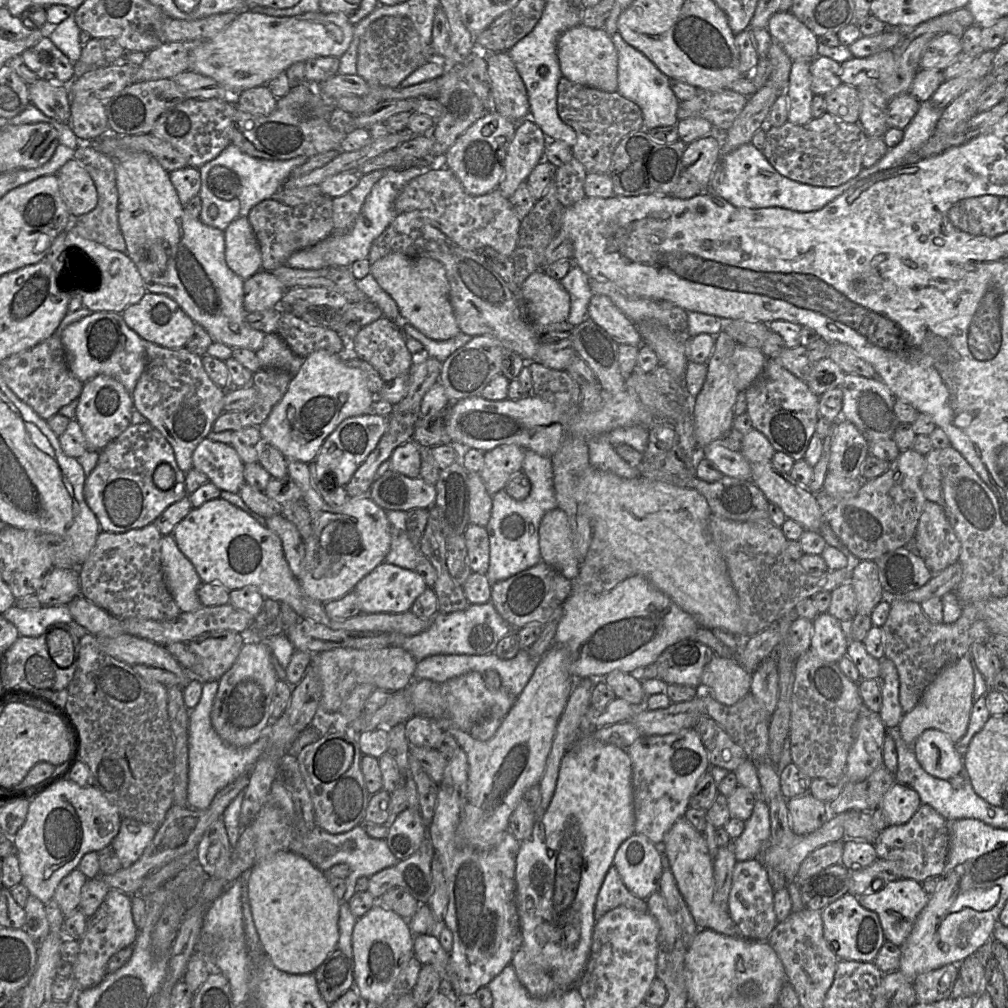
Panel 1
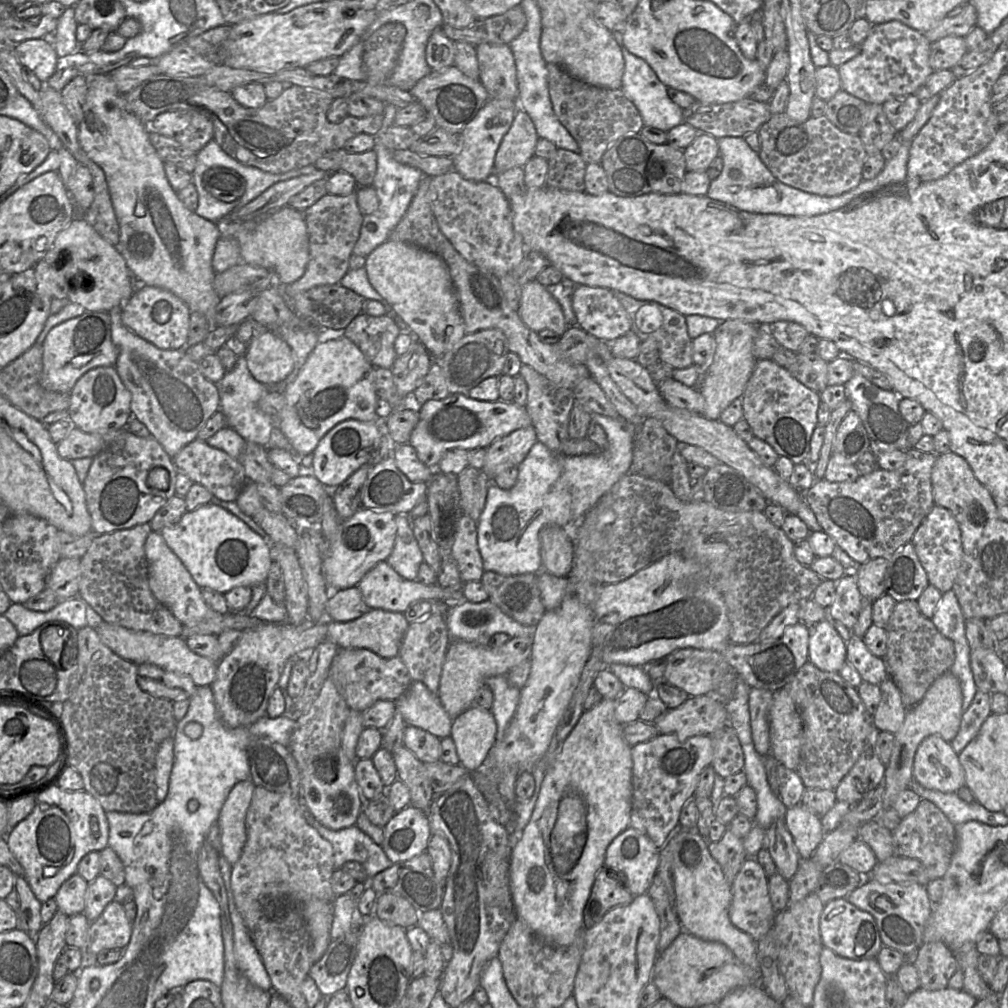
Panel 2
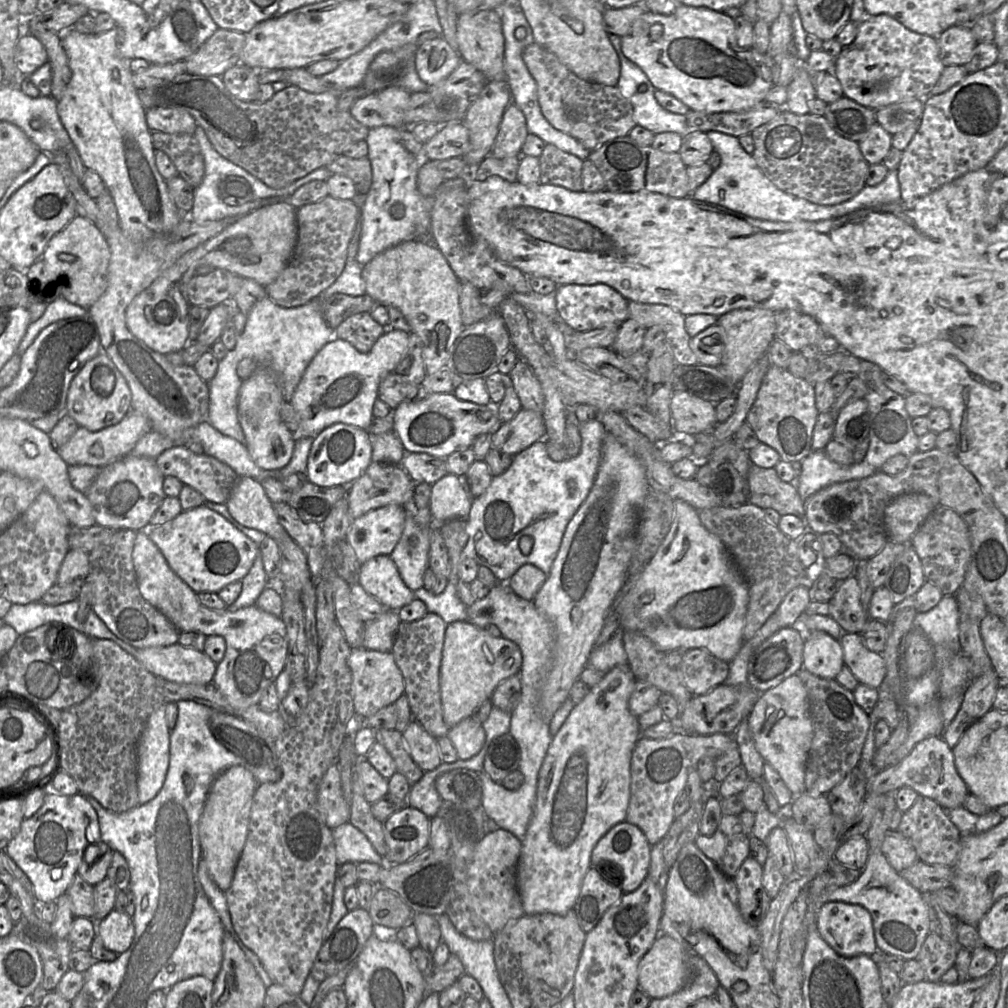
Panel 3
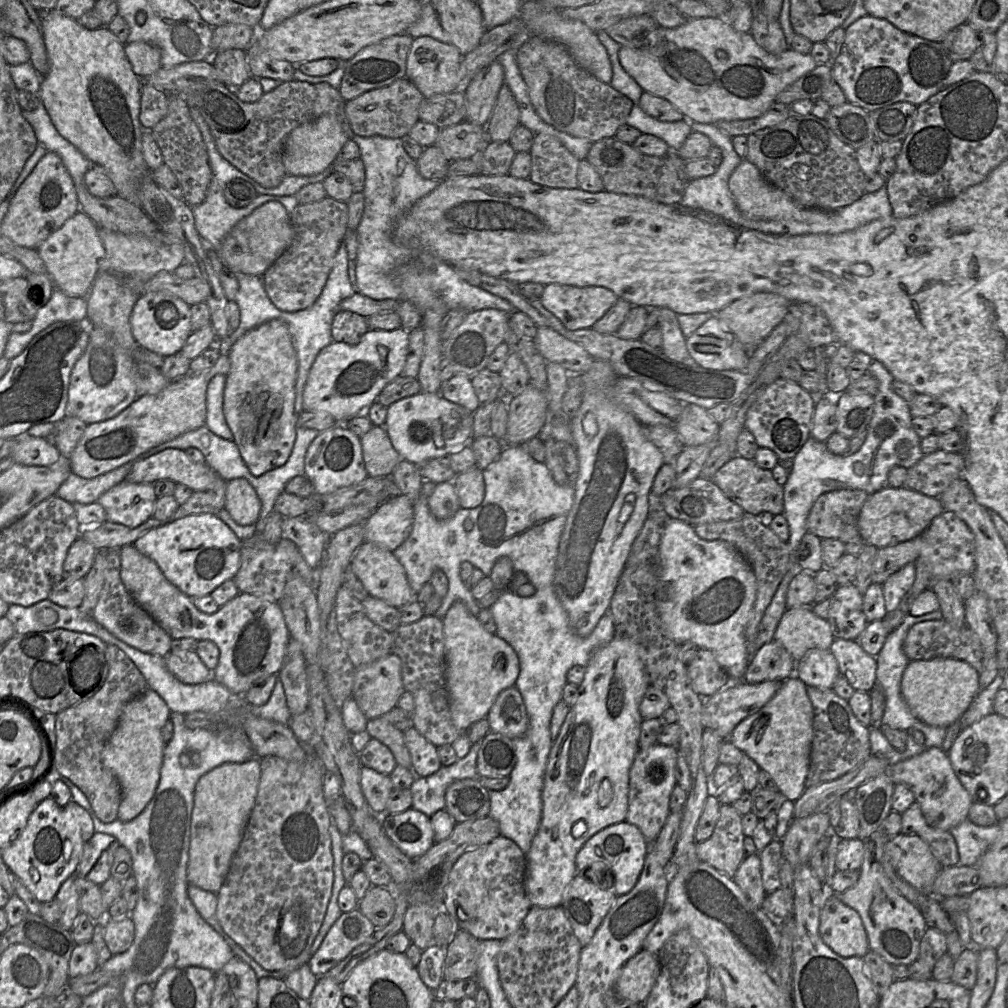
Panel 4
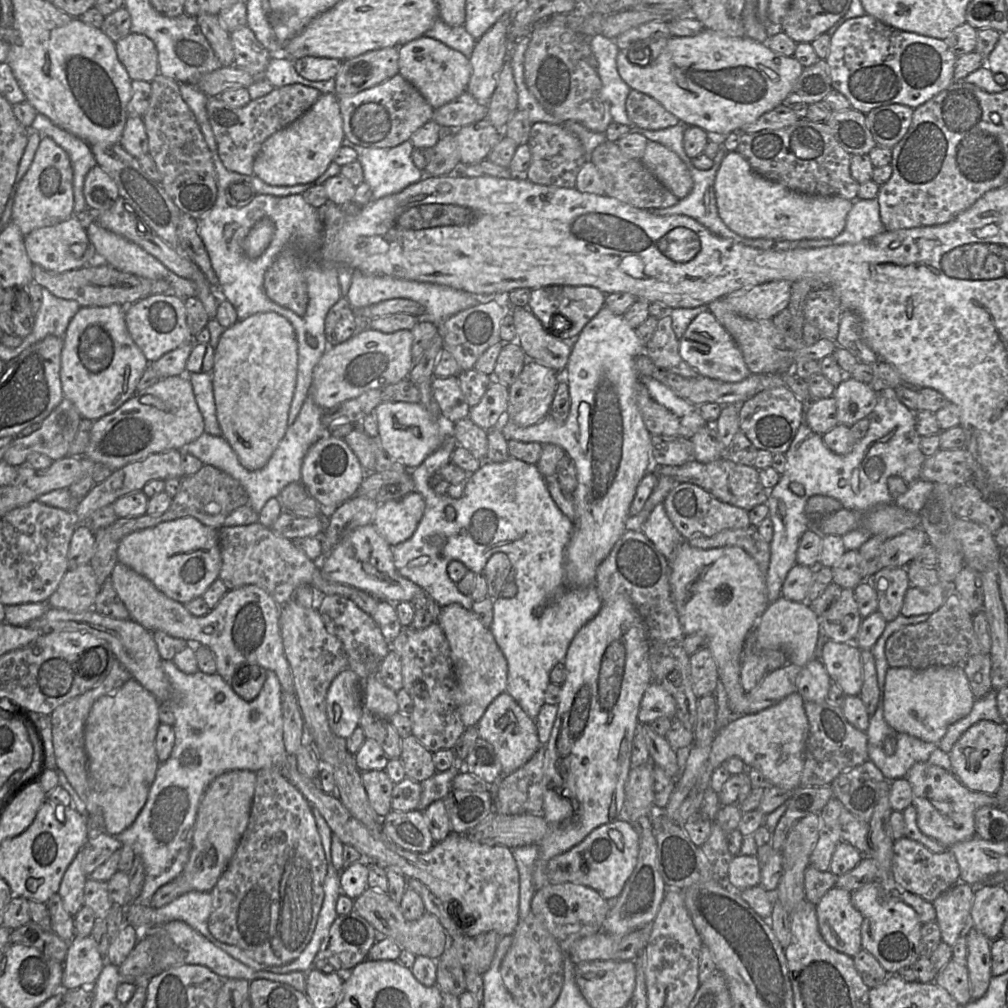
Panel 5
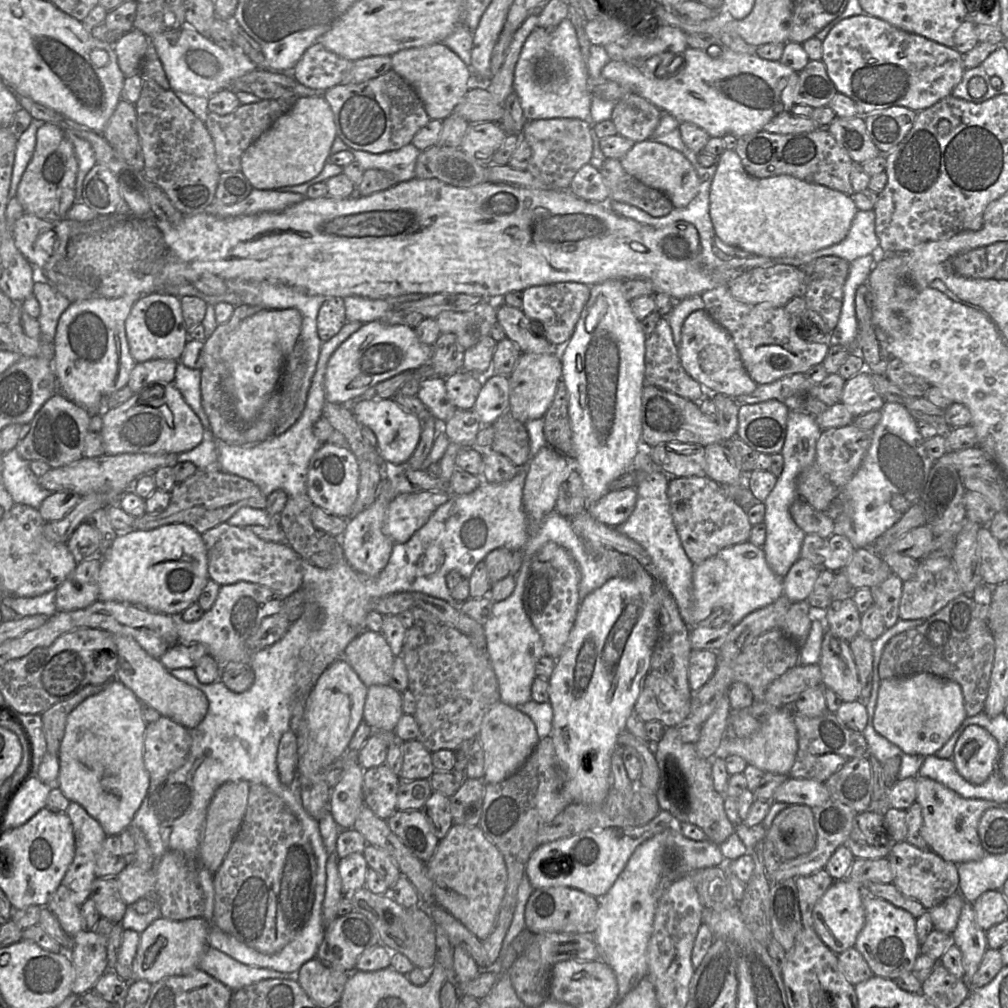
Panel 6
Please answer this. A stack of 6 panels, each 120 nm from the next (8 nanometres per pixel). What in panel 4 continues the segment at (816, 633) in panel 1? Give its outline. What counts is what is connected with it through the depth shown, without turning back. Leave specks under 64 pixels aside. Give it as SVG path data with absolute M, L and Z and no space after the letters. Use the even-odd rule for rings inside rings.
M812 649L796 663L794 676L806 686L832 689L839 673L837 660L829 649Z

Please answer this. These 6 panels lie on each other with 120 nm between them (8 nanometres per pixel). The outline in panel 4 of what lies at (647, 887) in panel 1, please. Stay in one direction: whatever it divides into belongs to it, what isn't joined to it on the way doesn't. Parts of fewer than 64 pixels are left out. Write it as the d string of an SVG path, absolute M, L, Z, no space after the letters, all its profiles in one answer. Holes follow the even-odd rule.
M623 821L608 826L592 836L578 852L575 860L577 875L582 875L589 881L593 880L593 883L599 876L605 882L604 885L612 883L612 890L617 896L625 895L634 888L640 877L649 845L640 830L633 824ZM604 868L610 872L612 881ZM600 869L606 877L596 872Z

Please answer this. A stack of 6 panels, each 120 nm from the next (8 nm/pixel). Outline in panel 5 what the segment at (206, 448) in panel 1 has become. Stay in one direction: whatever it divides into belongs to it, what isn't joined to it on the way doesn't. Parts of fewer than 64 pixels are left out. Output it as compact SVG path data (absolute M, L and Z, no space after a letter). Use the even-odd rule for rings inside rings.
M168 450L150 455L144 460L137 461L111 472L100 483L95 484L89 492L79 501L73 513L78 524L86 523L89 517L98 509L112 505L117 499L131 492L142 490L152 480L166 481L172 478L182 479L185 475L181 466L182 451Z

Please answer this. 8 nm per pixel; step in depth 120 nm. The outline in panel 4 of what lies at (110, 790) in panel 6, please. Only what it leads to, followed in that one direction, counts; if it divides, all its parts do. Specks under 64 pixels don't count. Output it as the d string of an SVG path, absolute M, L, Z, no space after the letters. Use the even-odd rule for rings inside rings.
M149 688L122 708L117 726L102 752L104 765L114 773L121 786L122 798L117 813L120 821L128 822L138 816L155 794L167 744L163 741L161 729L170 714L165 701Z

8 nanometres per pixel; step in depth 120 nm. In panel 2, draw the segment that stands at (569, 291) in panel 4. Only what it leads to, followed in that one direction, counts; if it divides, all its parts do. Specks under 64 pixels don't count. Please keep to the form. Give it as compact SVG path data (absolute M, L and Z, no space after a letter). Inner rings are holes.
M577 285L572 307L576 325L607 343L631 330L629 317L611 289Z

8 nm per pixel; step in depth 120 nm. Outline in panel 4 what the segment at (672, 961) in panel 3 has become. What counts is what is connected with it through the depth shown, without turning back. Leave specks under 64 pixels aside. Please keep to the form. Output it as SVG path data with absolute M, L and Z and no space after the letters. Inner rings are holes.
M642 949L621 969L616 982L616 994L621 1001L644 1004L660 974L657 953Z

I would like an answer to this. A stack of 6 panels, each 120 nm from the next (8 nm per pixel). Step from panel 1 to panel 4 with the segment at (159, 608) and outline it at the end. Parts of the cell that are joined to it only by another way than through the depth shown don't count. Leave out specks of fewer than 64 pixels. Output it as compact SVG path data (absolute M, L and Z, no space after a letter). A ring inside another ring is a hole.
M101 548L98 551L106 551L106 567L104 569L104 583L98 601L92 609L92 617L101 626L107 629L112 635L127 643L128 645L145 652L160 657L165 657L170 652L172 638L168 633L153 620L153 618L141 608L125 588L120 578L120 549L121 548Z

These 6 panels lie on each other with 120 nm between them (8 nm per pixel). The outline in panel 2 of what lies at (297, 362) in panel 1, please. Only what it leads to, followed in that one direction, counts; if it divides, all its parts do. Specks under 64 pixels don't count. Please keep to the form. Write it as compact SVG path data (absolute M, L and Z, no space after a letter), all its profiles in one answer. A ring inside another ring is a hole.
M257 332L245 353L248 369L255 380L265 386L284 382L294 369L289 345L275 332Z

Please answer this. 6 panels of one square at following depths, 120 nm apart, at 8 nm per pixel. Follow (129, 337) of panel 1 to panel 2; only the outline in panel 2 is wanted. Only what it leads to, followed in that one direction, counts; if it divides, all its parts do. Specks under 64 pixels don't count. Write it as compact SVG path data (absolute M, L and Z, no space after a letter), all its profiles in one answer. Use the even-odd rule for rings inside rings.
M86 311L83 315L53 327L42 343L43 368L40 384L53 392L70 393L79 378L97 367L115 366L118 349L111 338L108 312Z

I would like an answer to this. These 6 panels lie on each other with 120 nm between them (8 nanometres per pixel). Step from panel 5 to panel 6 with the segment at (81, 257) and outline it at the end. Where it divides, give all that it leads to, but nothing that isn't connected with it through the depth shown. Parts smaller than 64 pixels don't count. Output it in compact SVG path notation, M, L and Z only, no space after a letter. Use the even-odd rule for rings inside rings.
M23 214L14 224L12 236L15 246L30 262L37 237L53 228L56 222L42 220L34 215Z

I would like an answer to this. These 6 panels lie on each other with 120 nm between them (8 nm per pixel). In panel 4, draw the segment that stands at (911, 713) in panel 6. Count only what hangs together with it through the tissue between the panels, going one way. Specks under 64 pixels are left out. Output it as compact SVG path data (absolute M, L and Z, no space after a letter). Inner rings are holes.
M953 658L910 661L901 679L901 694L913 715L928 725L945 728L958 721L979 690L979 673Z

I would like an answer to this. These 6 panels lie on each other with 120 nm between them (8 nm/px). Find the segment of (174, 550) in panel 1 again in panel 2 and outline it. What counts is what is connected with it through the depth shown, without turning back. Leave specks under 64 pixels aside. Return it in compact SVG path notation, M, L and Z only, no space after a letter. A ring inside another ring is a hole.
M150 532L144 545L148 567L148 582L154 597L167 607L183 625L193 625L217 615L201 596L201 588L196 584L189 571L177 555L169 548L160 532Z

